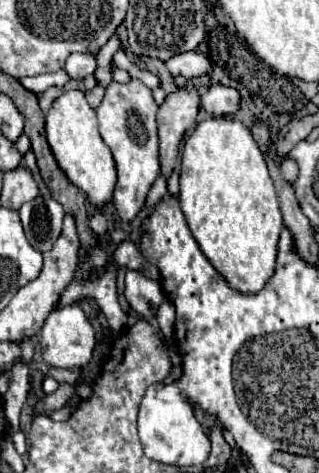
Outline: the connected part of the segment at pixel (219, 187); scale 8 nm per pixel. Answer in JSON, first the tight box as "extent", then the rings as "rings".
{"extent":[179,118,283,294],"rings":[[[209,118],[203,120],[185,140],[183,152],[185,158],[181,164],[179,202],[185,220],[193,232],[193,238],[197,240],[201,252],[207,256],[213,268],[223,276],[229,288],[241,294],[257,294],[275,272],[277,242],[283,230],[275,186],[269,176],[263,152],[259,150],[259,144],[253,140],[249,128],[245,128],[239,120]]]}

